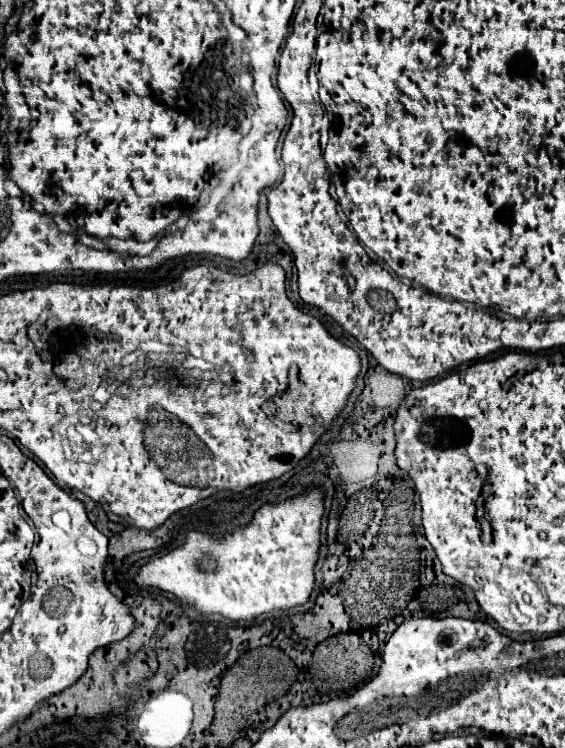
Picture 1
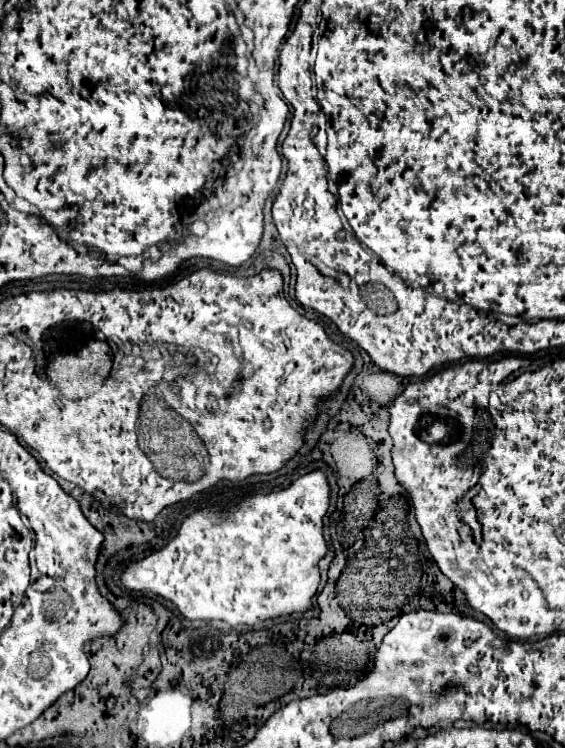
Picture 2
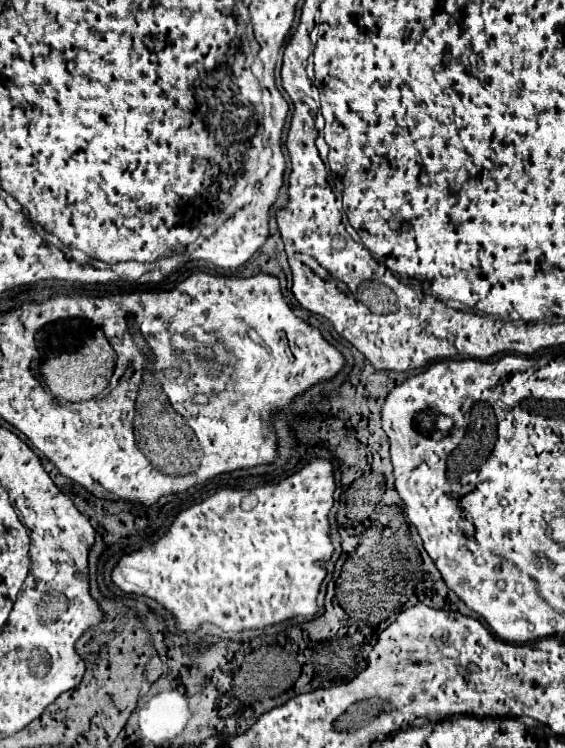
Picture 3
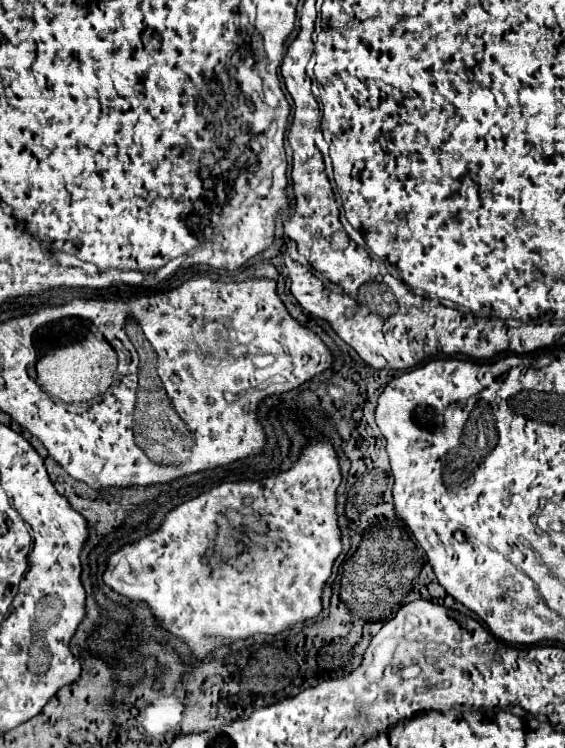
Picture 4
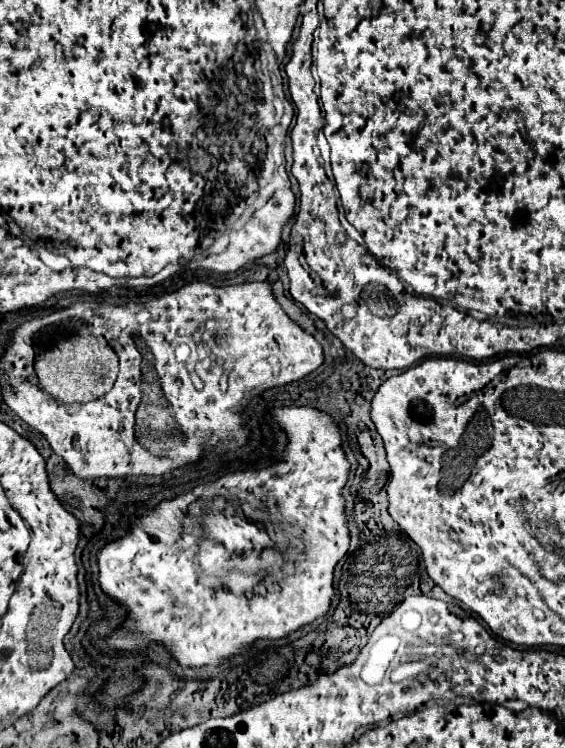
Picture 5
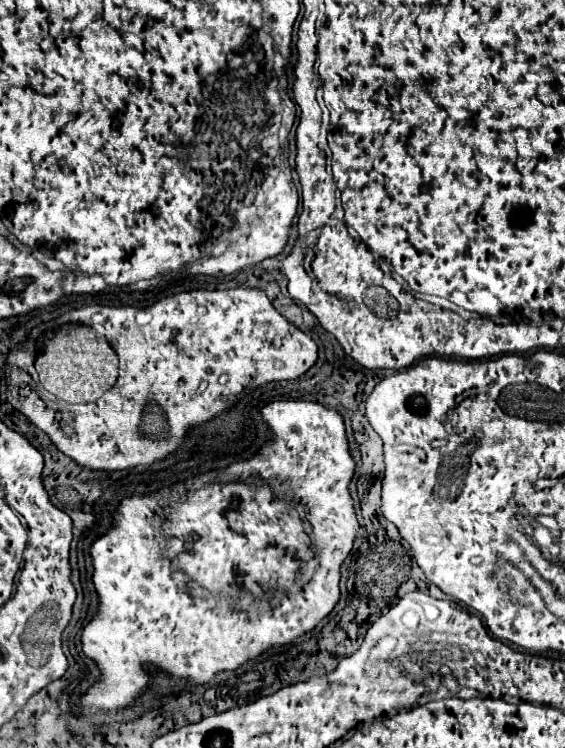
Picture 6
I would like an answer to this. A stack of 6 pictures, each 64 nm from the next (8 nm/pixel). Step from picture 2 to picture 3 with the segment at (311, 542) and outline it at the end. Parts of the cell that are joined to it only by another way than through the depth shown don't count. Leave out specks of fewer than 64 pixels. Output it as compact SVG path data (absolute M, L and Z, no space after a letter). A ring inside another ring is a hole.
M312 460L308 466L304 466L300 472L296 472L290 478L282 478L279 482L267 482L262 488L249 490L244 488L225 487L216 492L214 496L206 498L204 502L192 504L190 508L182 510L174 524L170 526L170 530L166 532L166 536L162 536L154 546L150 548L142 548L138 552L132 552L128 556L124 556L118 566L112 572L112 580L118 588L122 588L128 594L144 594L154 598L156 602L160 602L162 606L166 606L178 622L178 628L182 632L196 632L200 624L216 624L222 630L254 630L254 628L264 628L270 624L278 624L282 620L288 620L292 616L312 616L318 612L318 604L316 604L316 596L320 590L320 584L326 576L326 572L320 568L322 560L328 560L334 552L330 538L328 538L328 512L332 508L332 494L334 494L334 468L330 460Z

